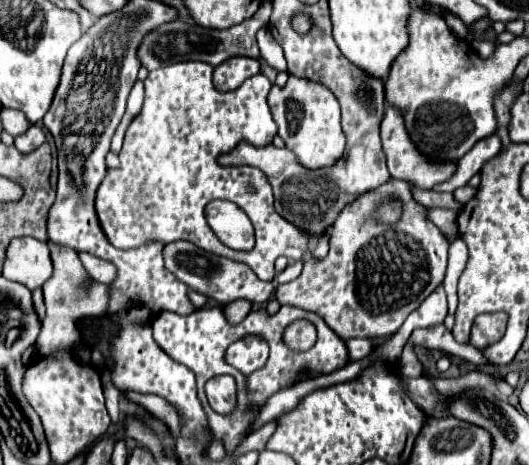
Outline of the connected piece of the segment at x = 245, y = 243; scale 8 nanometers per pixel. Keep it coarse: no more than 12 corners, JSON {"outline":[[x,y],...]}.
{"outline":[[213,200],[205,216],[223,245],[251,251],[253,225],[235,203]]}

